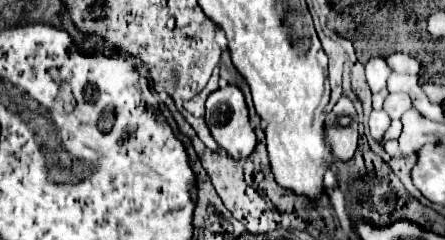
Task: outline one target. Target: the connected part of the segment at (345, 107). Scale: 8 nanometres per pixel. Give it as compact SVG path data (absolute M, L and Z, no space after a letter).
M341 97L327 113L325 145L339 161L353 159L357 151L357 113L347 97Z

